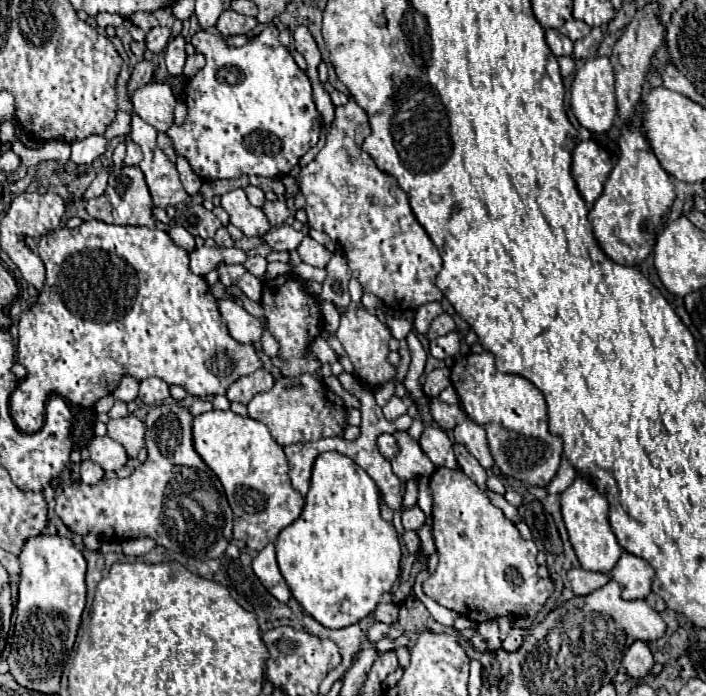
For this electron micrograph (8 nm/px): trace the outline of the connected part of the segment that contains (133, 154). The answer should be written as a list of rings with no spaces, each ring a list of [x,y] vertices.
[[[126,138],[126,158],[124,158],[124,164],[134,166],[140,160],[142,160],[142,150],[138,148],[138,144],[134,144],[130,138]]]

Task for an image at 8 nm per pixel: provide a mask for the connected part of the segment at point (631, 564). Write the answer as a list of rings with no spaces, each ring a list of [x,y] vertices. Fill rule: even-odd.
[[[624,552],[610,574],[620,584],[624,600],[638,600],[650,594],[654,568],[646,560]]]

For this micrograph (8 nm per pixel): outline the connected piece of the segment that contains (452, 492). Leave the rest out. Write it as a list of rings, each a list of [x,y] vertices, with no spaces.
[[[438,468],[430,478],[434,496],[432,534],[436,540],[438,568],[422,584],[424,594],[476,624],[506,616],[512,628],[530,630],[554,592],[554,582],[538,576],[536,544],[524,540],[514,522],[466,474]]]

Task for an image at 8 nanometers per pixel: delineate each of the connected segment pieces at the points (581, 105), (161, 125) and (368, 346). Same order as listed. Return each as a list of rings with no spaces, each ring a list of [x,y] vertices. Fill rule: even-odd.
[[[598,56],[586,62],[574,76],[572,82],[572,112],[578,122],[590,132],[608,132],[618,116],[618,104],[614,100],[614,70],[606,56]]]
[[[150,82],[142,88],[138,88],[132,94],[132,104],[134,104],[134,112],[144,122],[154,126],[158,132],[168,132],[170,126],[174,124],[176,98],[174,98],[170,86],[166,86],[166,84]]]
[[[364,308],[356,310],[346,310],[340,320],[340,328],[336,330],[336,338],[342,342],[350,362],[354,364],[354,374],[356,378],[362,380],[362,384],[368,384],[368,388],[380,388],[388,380],[394,378],[396,368],[388,362],[388,342],[390,342],[390,330],[386,324],[382,324],[376,316],[366,312]]]

